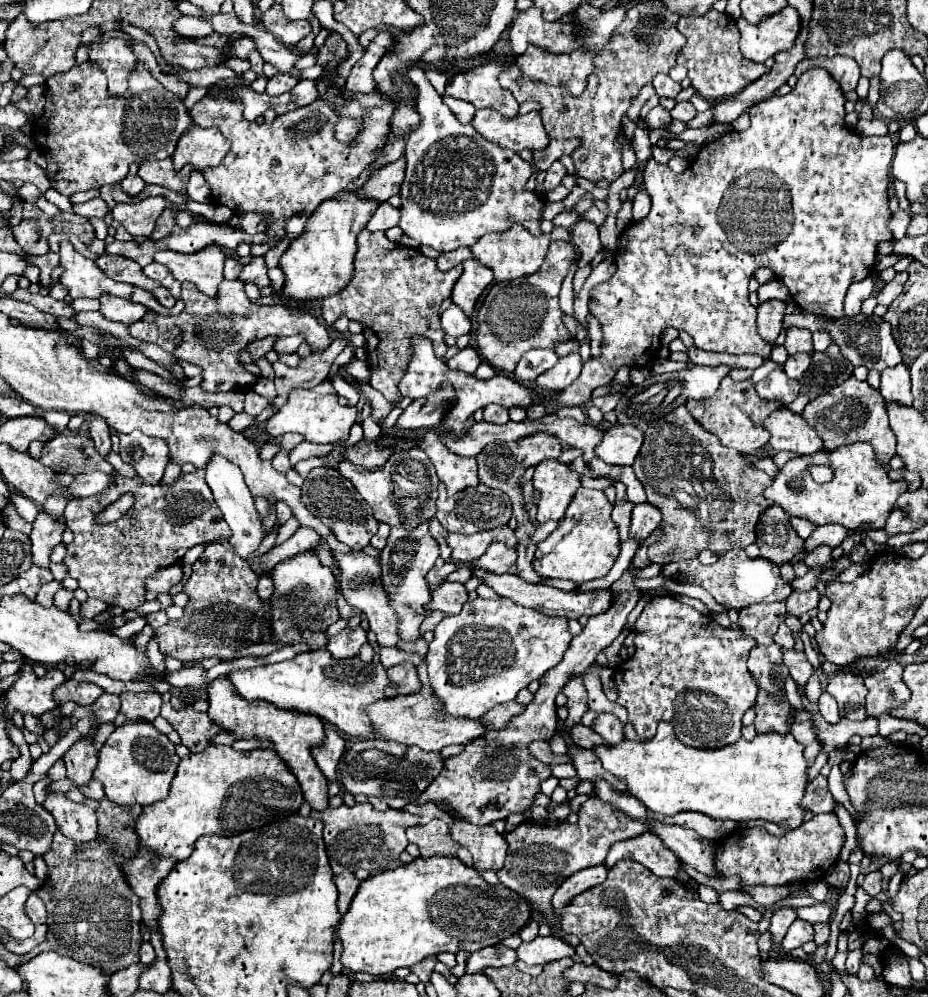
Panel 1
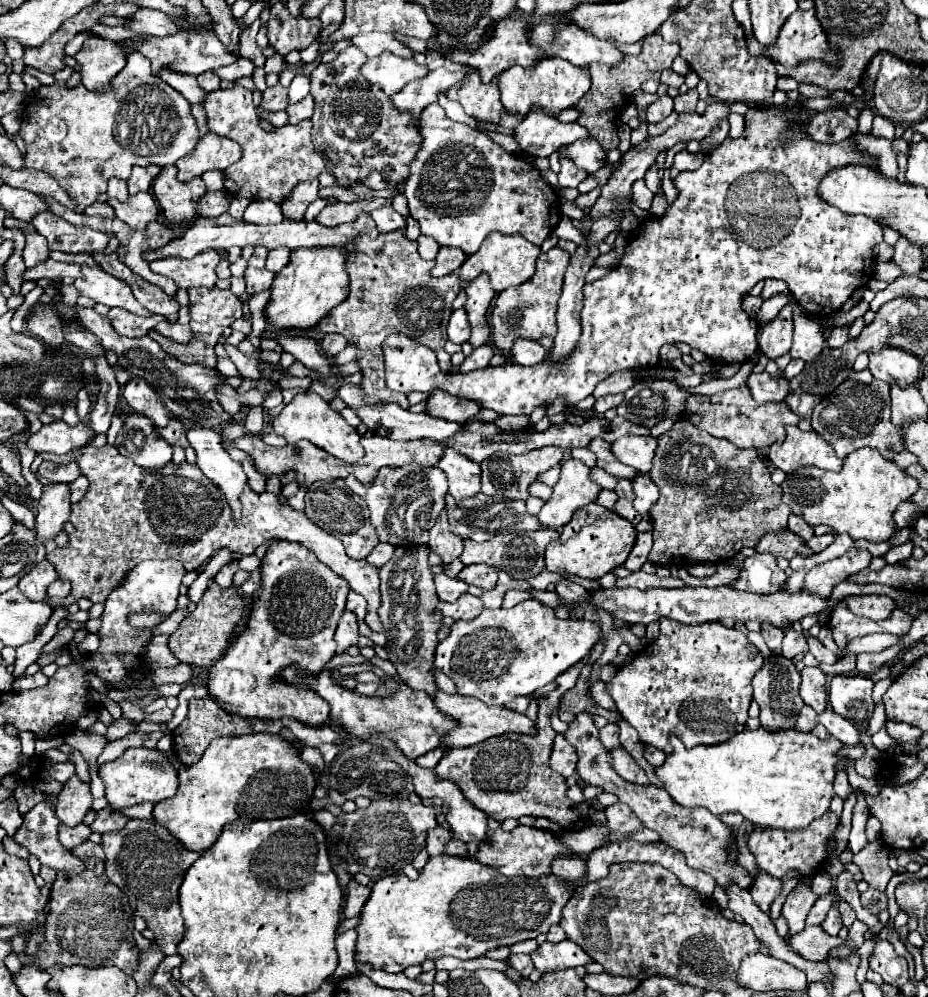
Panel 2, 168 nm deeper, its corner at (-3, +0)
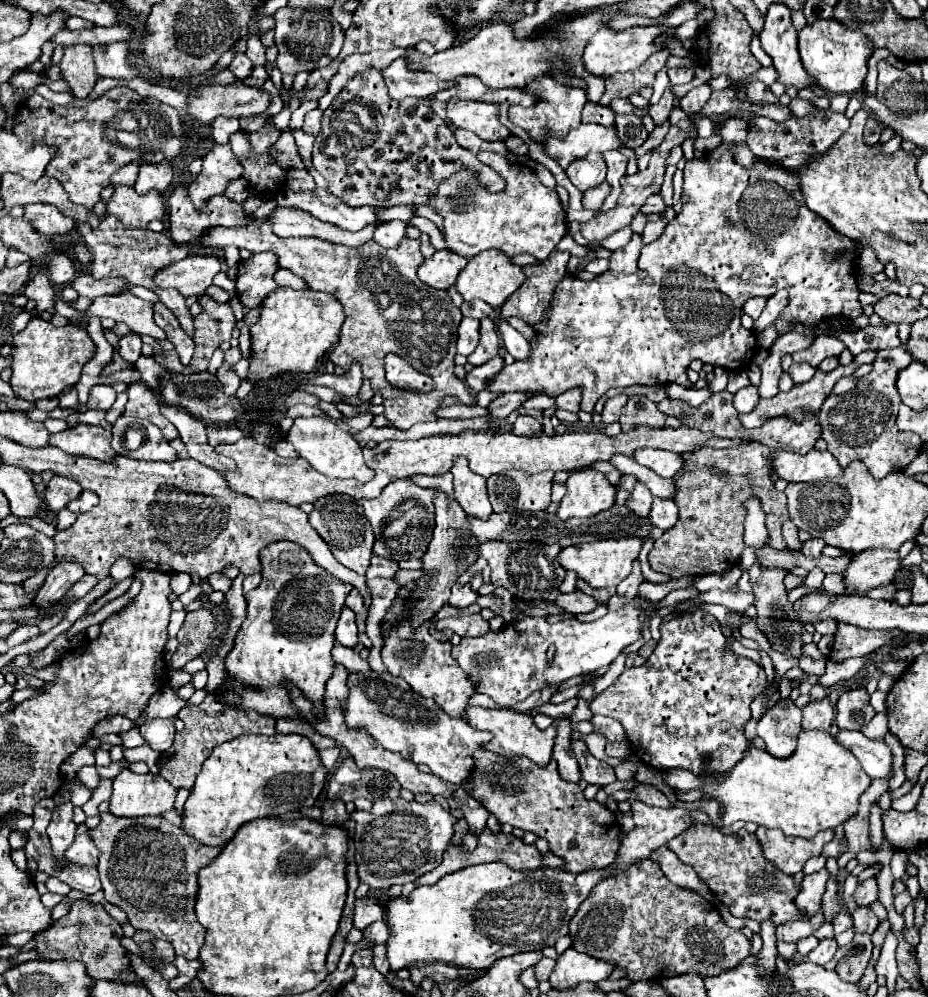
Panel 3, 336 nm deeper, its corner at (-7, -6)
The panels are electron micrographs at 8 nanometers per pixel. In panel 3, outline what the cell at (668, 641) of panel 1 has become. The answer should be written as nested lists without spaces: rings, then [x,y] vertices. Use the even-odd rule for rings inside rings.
[[[697,610],[689,616],[673,618],[661,624],[661,640],[649,660],[643,666],[627,668],[607,690],[597,694],[591,702],[591,712],[619,720],[627,732],[633,754],[657,770],[685,768],[693,774],[701,774],[705,770],[701,756],[711,754],[709,768],[727,772],[747,750],[743,726],[751,718],[751,700],[765,690],[765,684],[765,670],[753,660],[735,654],[729,648],[717,618]]]

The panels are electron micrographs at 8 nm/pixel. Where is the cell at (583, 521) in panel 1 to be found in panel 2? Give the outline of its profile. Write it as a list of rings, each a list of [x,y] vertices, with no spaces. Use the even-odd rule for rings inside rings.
[[[591,502],[589,506],[577,510],[571,522],[561,528],[561,536],[553,540],[545,550],[545,564],[551,572],[567,572],[581,578],[601,578],[617,566],[623,566],[627,560],[637,532],[633,524],[625,518],[619,518],[615,512],[605,510],[603,506]]]

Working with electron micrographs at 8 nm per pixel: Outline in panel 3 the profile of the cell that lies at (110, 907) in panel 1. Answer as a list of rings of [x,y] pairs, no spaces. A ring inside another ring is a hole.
[[[65,896],[65,900],[69,902],[69,912],[59,918],[57,922],[53,922],[47,930],[43,932],[37,932],[33,936],[35,940],[35,952],[39,956],[39,960],[79,960],[87,966],[87,972],[91,978],[105,978],[105,980],[119,980],[119,976],[123,972],[129,972],[131,970],[131,960],[127,956],[127,950],[123,948],[121,944],[121,938],[123,938],[123,928],[121,924],[109,916],[109,912],[103,908],[103,904],[97,904],[97,902],[91,902],[89,898],[69,898]]]

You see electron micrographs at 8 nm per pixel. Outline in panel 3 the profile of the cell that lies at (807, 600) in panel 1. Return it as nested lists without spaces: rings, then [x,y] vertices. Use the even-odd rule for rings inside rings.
[[[869,548],[853,554],[841,580],[849,594],[865,594],[877,586],[885,586],[899,570],[899,554],[887,548]]]

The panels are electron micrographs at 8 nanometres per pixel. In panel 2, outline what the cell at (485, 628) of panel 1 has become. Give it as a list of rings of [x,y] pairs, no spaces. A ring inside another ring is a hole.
[[[527,600],[517,604],[511,610],[497,608],[497,610],[483,610],[475,620],[471,622],[455,622],[451,626],[451,634],[439,642],[435,652],[435,666],[453,678],[457,684],[459,694],[475,696],[481,702],[495,706],[495,704],[507,704],[517,696],[533,694],[537,688],[553,682],[559,674],[569,670],[573,664],[581,662],[591,648],[601,640],[601,628],[595,622],[589,622],[585,618],[567,618],[559,620],[549,606],[537,600]]]

